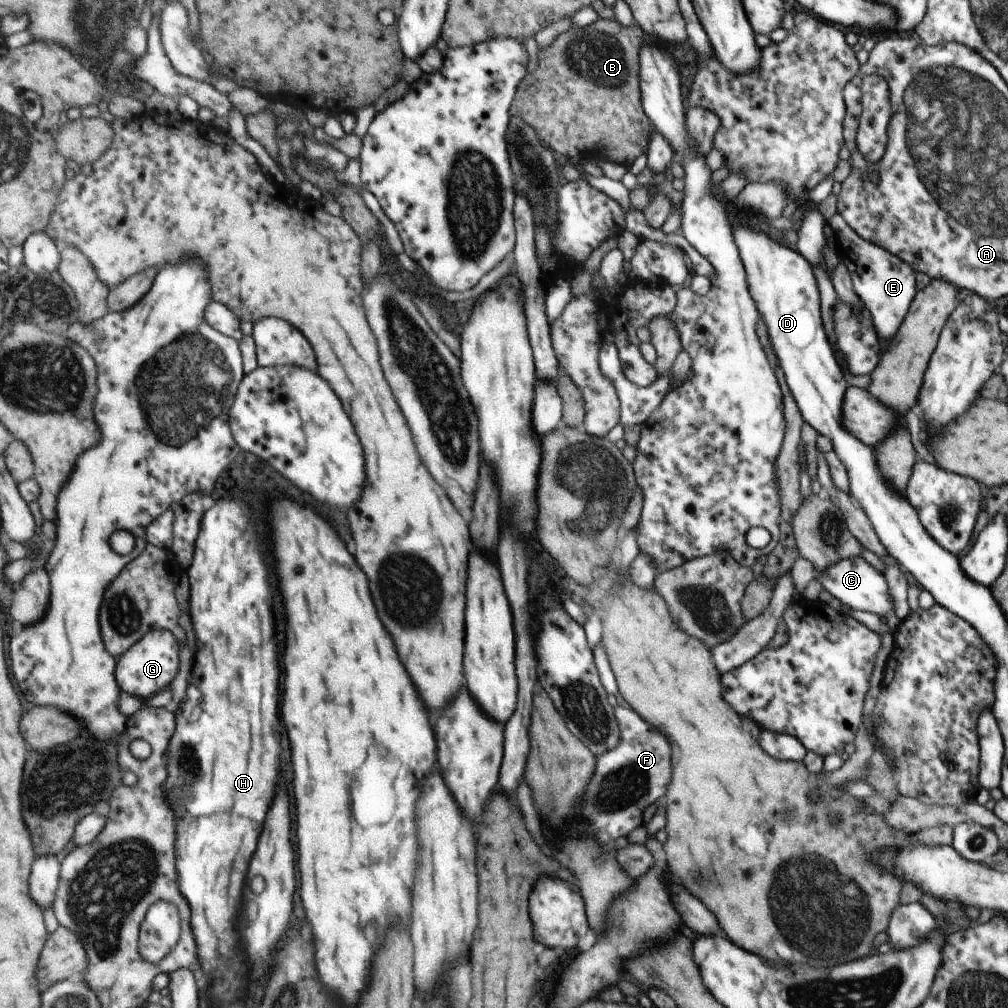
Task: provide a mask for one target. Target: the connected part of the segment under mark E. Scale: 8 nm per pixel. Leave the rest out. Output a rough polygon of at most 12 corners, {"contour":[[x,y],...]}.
{"contour":[[839,213],[826,246],[850,274],[882,344],[915,296],[914,272]]}

